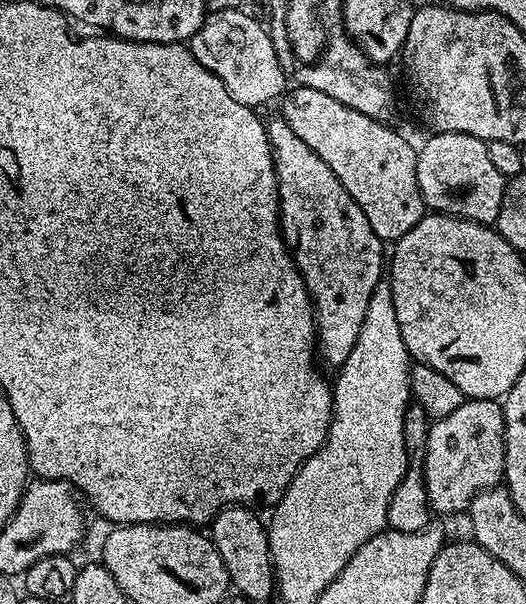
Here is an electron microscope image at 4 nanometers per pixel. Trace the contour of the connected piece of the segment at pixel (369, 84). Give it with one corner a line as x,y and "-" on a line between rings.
336,19
334,30
324,33
328,64
323,62
301,63
296,76
305,88
322,90
322,94
330,94
330,98
338,98
342,106
350,106
350,110
358,110
358,114
366,114
366,118
391,121
392,111
396,108
396,100
392,97
392,80
384,73
383,67
369,60
367,54
353,42
352,37
344,30
343,19

